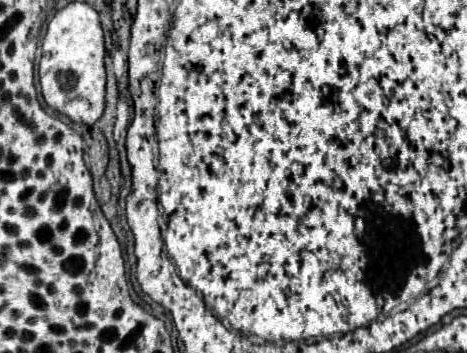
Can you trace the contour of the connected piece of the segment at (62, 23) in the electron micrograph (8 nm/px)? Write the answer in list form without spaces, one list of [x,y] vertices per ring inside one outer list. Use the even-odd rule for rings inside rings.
[[[72,2],[58,10],[48,22],[46,36],[42,42],[40,58],[40,86],[46,104],[70,118],[72,122],[82,122],[92,126],[104,112],[106,94],[106,70],[104,70],[104,32],[98,20],[98,12],[86,2]]]

